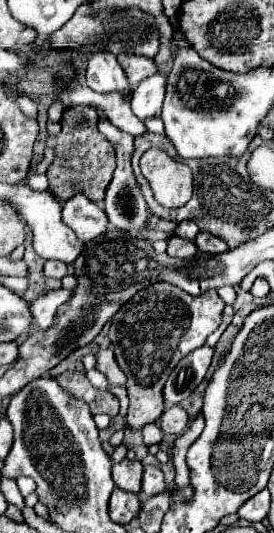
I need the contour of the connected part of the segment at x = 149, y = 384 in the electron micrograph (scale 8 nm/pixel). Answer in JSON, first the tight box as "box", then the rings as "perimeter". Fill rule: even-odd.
{"box":[110,282,224,445],"perimeter":[[[156,282],[146,290],[134,294],[112,318],[110,324],[110,346],[116,354],[116,362],[120,370],[126,374],[128,382],[128,398],[130,408],[126,416],[126,424],[130,428],[142,428],[145,445],[160,444],[163,432],[156,422],[164,412],[164,396],[162,388],[176,368],[176,364],[200,348],[206,338],[220,326],[222,322],[224,300],[216,290],[204,292],[200,296],[190,296],[170,282]]]}

